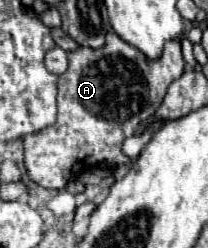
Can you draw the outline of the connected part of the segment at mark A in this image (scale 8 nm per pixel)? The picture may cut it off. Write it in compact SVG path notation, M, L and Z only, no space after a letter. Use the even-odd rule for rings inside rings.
M113 31L107 33L107 43L101 49L77 47L75 51L67 51L67 57L69 57L69 67L63 75L57 77L57 89L59 89L57 123L39 133L23 137L27 175L37 185L49 189L65 189L69 179L77 177L79 173L99 163L115 163L115 165L129 163L130 159L121 153L121 143L135 133L135 127L139 127L141 121L147 121L157 111L157 107L163 101L163 95L167 93L167 87L171 85L171 81L181 77L185 67L179 41L167 41L159 59L147 59L139 49L125 43Z

